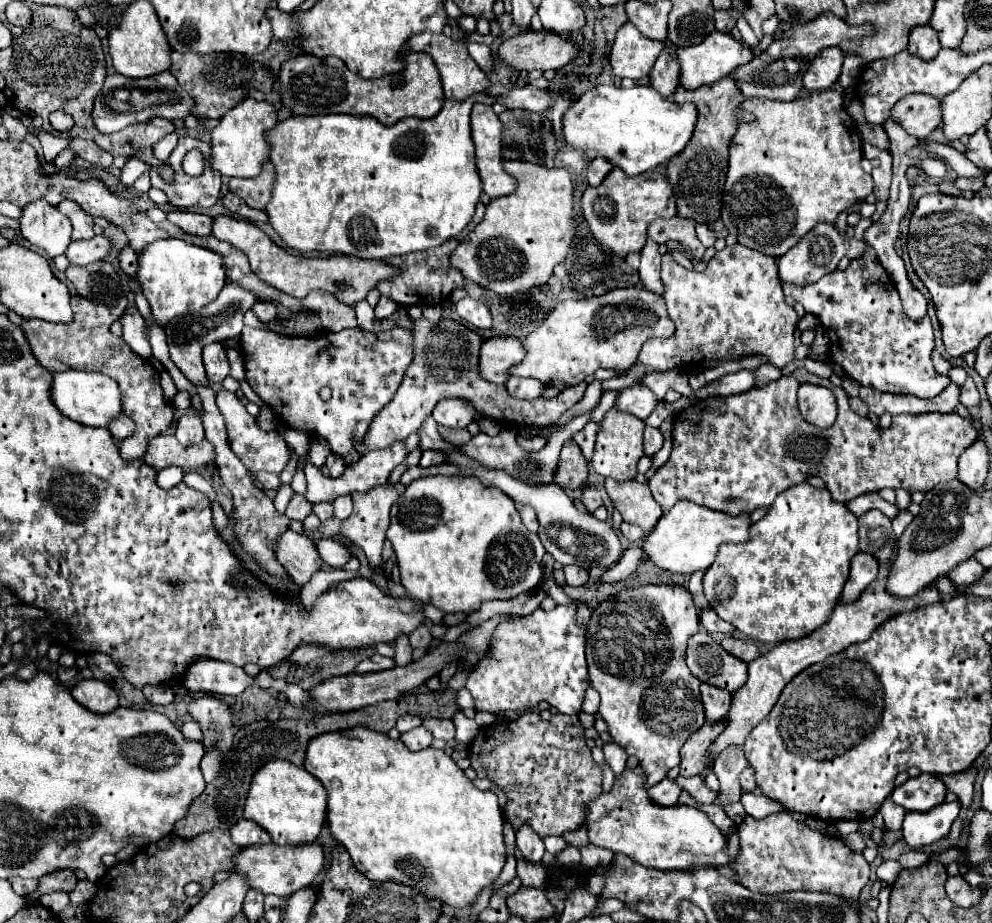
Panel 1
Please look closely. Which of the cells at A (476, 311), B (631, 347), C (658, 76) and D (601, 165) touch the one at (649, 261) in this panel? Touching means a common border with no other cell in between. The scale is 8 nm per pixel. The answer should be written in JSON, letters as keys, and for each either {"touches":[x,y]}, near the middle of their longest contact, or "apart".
{"A":"apart","B":{"touches":[650,291]},"C":"apart","D":"apart"}

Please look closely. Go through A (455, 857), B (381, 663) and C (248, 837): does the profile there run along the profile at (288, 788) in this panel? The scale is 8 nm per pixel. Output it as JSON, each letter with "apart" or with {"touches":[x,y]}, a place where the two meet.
{"A":{"touches":[322,786]},"B":"apart","C":{"touches":[259,826]}}

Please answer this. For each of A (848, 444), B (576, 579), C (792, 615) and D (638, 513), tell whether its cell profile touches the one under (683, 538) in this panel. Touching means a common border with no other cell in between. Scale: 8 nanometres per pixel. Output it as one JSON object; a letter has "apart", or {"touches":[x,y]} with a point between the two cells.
{"A":{"touches":[705,506]},"B":"apart","C":{"touches":[730,542]},"D":{"touches":[656,523]}}

